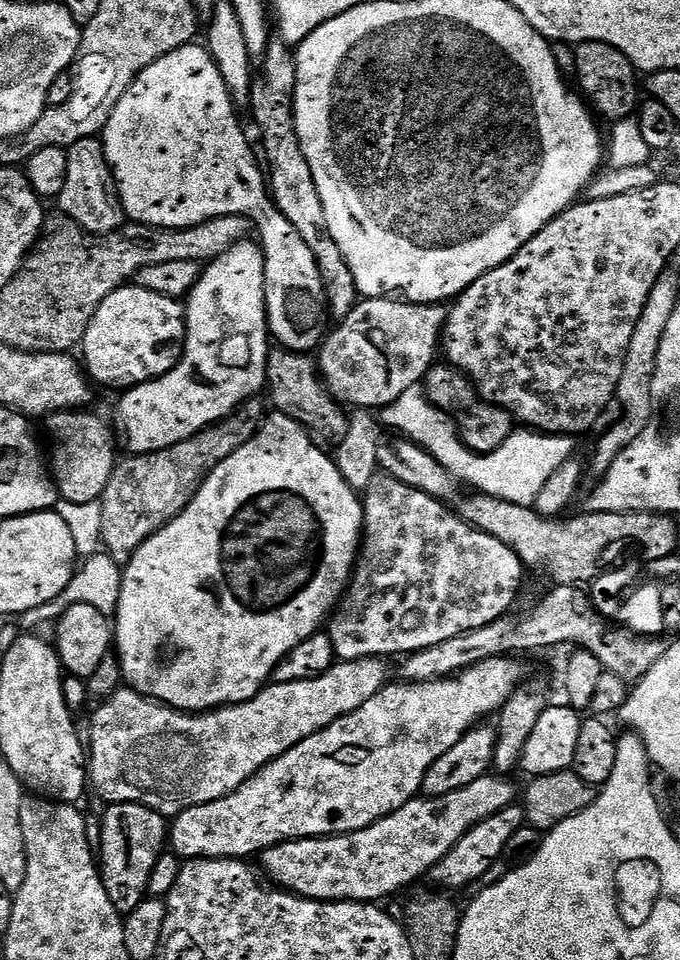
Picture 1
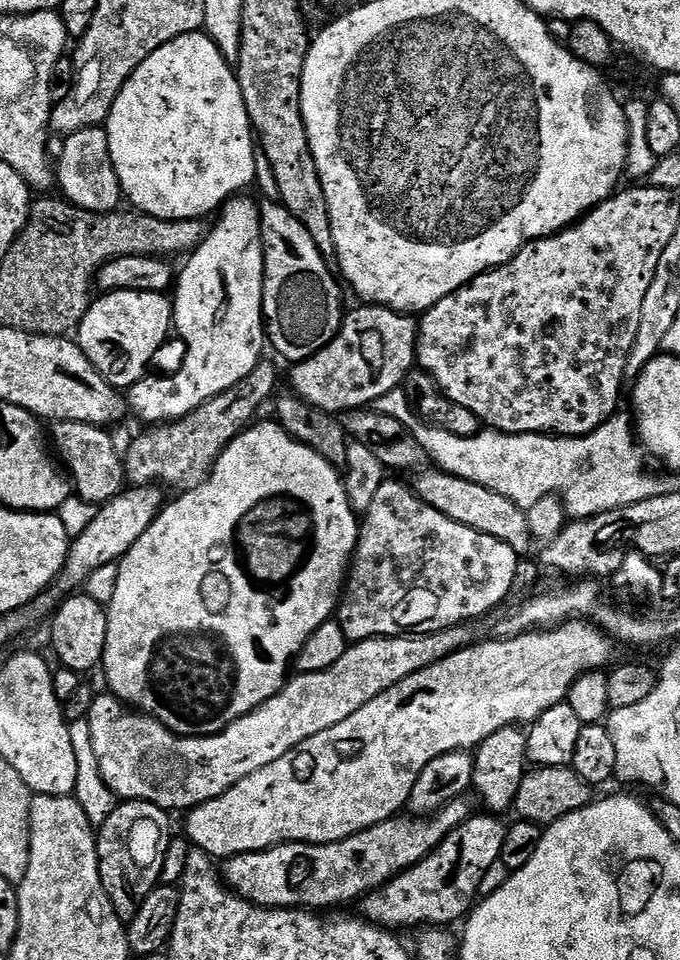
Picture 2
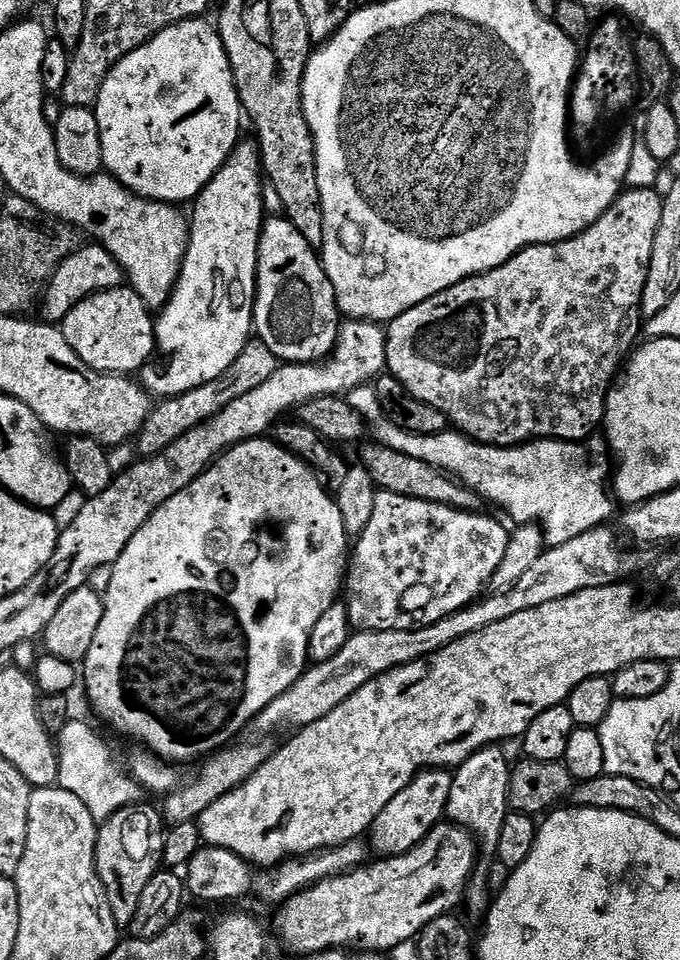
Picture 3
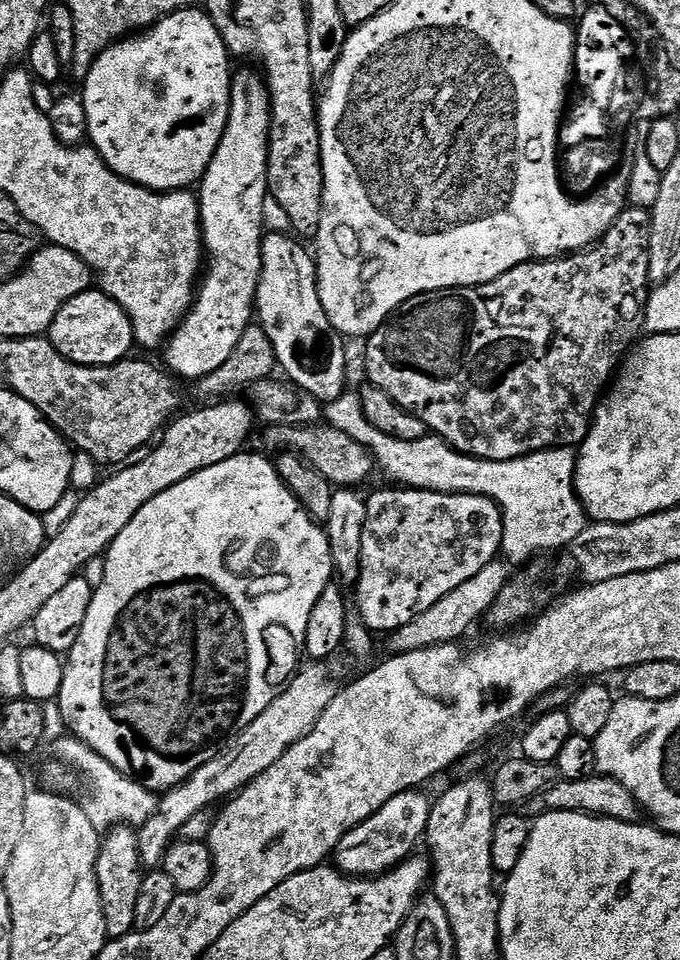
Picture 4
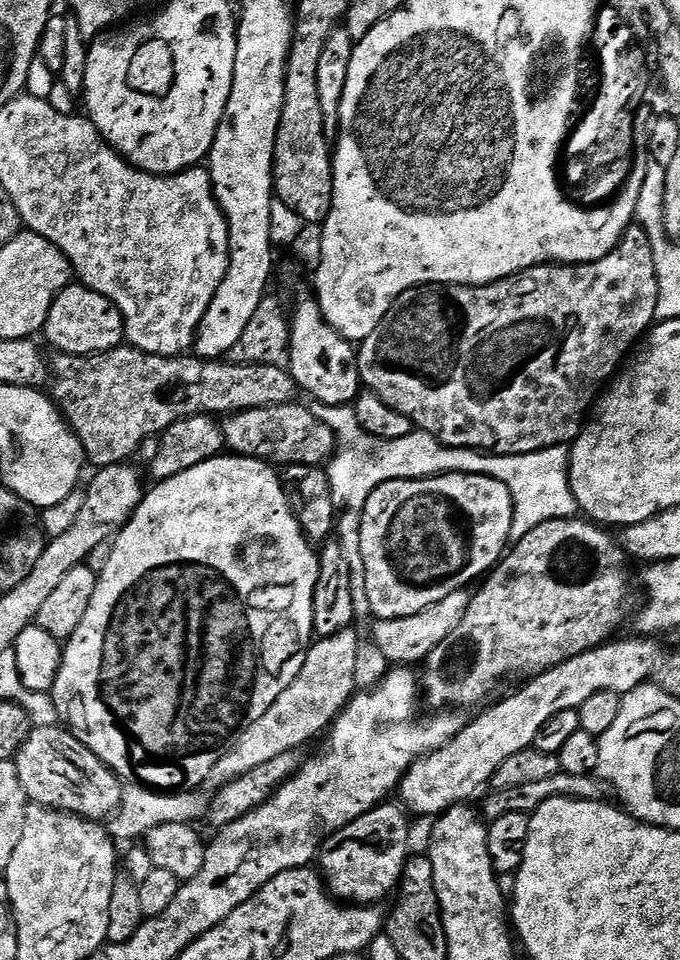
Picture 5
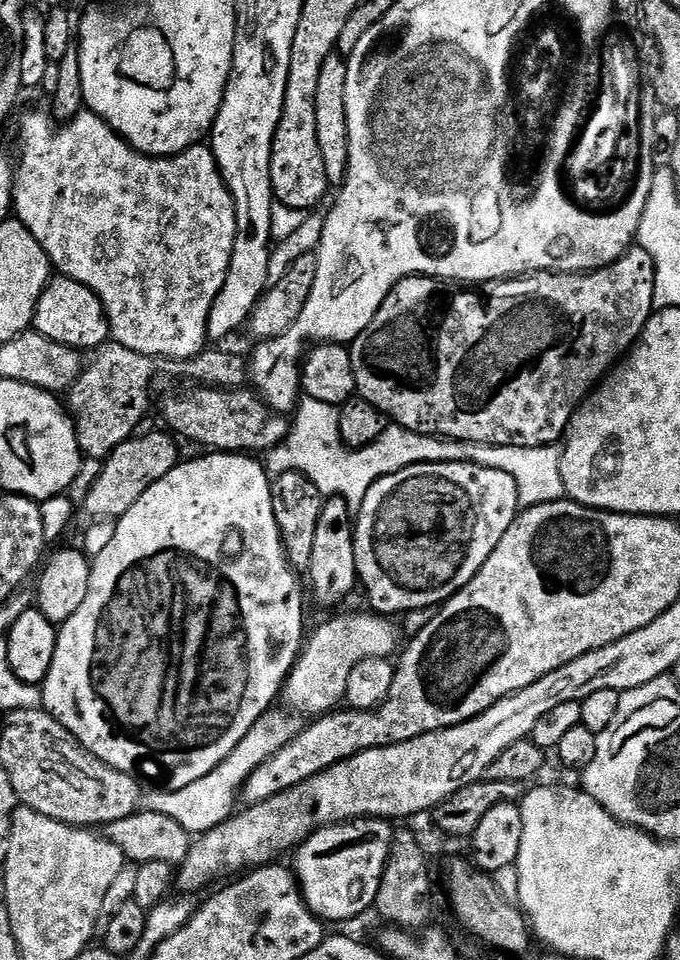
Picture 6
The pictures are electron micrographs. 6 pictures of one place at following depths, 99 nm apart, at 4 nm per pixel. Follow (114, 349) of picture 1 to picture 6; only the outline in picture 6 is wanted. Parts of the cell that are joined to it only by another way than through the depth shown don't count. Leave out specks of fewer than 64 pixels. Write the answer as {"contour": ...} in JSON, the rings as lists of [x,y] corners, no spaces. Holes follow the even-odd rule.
{"contour":[[[63,274],[53,275],[45,286],[36,307],[34,328],[46,338],[77,350],[85,350],[84,348],[96,350],[110,340],[108,316],[104,313],[100,299],[87,286]]]}

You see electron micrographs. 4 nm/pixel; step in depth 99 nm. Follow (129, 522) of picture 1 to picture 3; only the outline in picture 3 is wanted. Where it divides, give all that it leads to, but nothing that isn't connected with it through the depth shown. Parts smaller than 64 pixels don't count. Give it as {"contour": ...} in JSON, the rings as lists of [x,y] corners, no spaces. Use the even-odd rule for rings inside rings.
{"contour":[[[258,338],[249,339],[242,354],[234,360],[230,370],[226,370],[226,374],[222,374],[218,378],[214,378],[214,382],[206,382],[182,396],[161,399],[153,407],[146,422],[140,427],[139,455],[144,458],[157,456],[178,438],[182,438],[190,430],[197,428],[199,424],[204,424],[210,418],[217,416],[223,408],[230,406],[230,402],[234,402],[236,398],[242,398],[242,394],[250,394],[250,390],[254,390],[254,386],[262,386],[262,382],[266,382],[266,378],[270,378],[270,374],[274,374],[277,367],[278,361],[270,350],[270,346],[266,346]]]}

